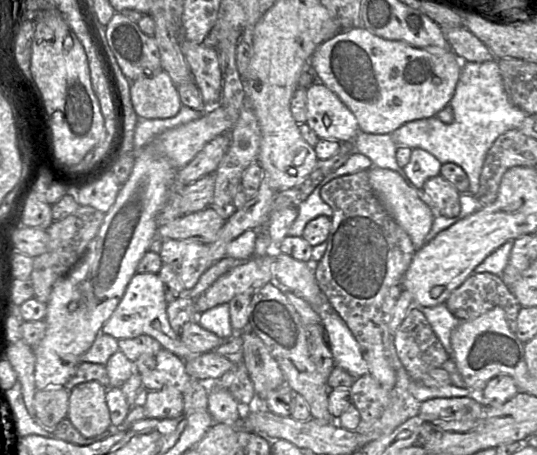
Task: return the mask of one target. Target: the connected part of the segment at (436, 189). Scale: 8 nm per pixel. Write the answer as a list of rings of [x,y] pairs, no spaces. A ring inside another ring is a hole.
[[[440,174],[429,178],[423,186],[424,192],[430,196],[440,214],[455,217],[460,212],[460,192]]]

